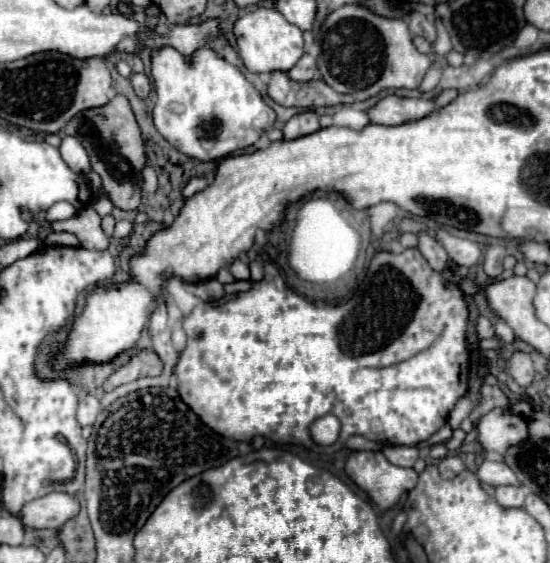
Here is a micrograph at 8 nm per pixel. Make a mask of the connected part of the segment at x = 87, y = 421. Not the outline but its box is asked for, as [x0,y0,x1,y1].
[78,395,100,425]

